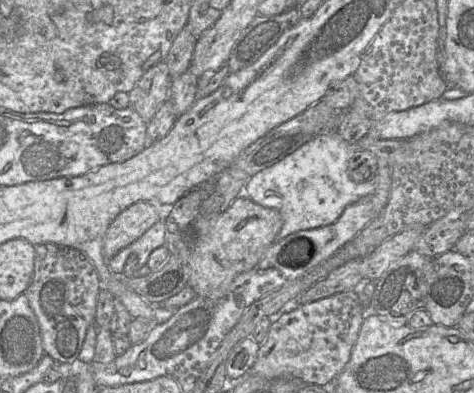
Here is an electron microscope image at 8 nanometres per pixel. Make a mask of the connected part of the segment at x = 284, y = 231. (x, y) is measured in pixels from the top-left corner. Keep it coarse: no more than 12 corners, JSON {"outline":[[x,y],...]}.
{"outline":[[317,135],[251,176],[243,195],[280,212],[277,241],[331,225],[373,194],[350,179],[357,145]]}

